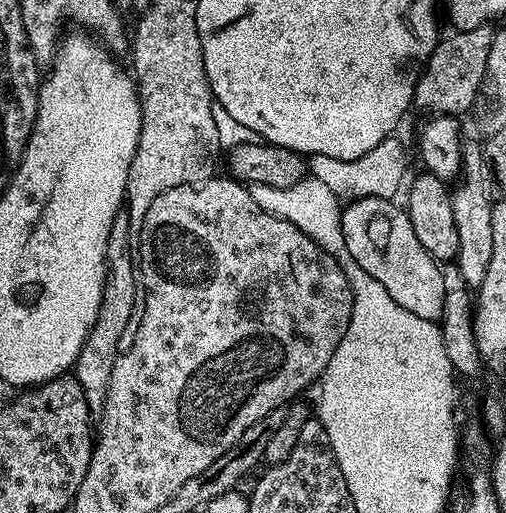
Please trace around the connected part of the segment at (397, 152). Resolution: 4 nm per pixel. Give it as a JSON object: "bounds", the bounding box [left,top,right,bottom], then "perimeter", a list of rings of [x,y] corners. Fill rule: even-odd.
{"bounds":[307,135,406,201],"perimeter":[[[393,135],[379,143],[375,149],[369,150],[364,157],[354,158],[352,161],[340,161],[339,158],[326,157],[323,154],[309,156],[307,170],[313,178],[324,182],[324,185],[332,190],[332,193],[336,193],[339,200],[353,201],[355,199],[367,199],[368,197],[393,200],[406,173],[406,151],[403,143],[398,140],[397,136]]]}

